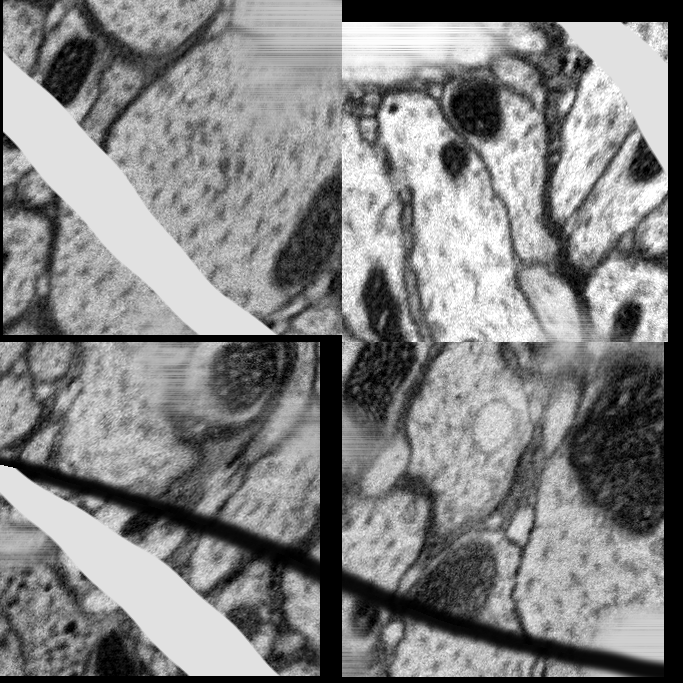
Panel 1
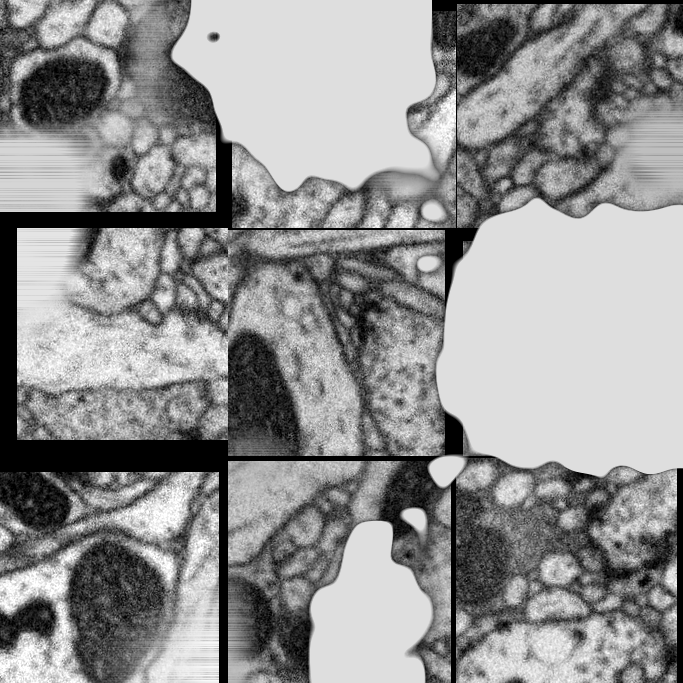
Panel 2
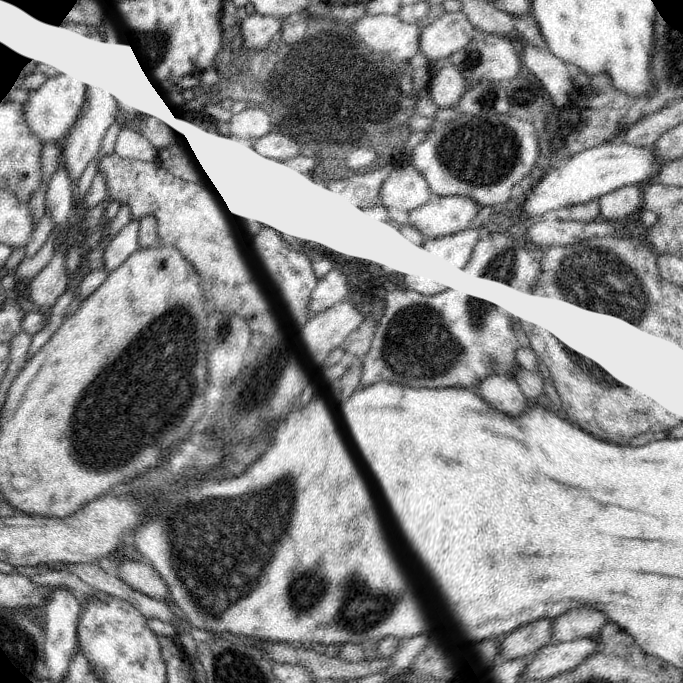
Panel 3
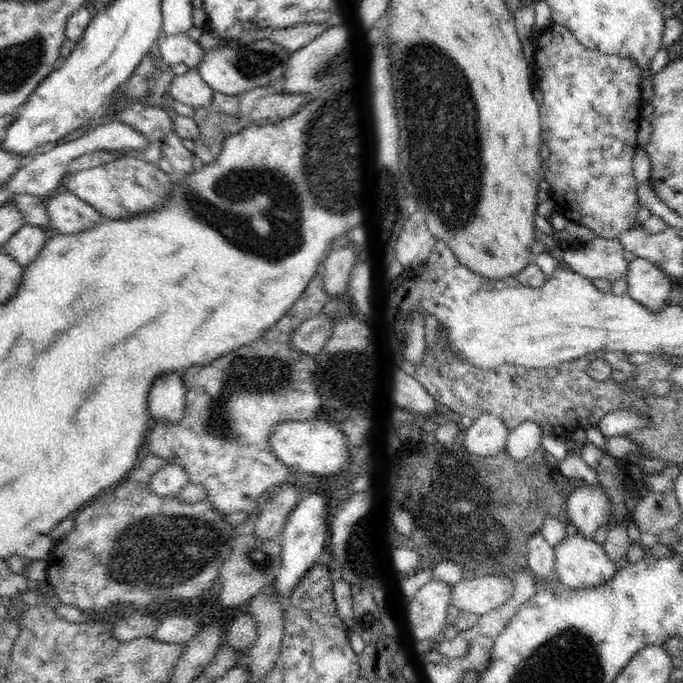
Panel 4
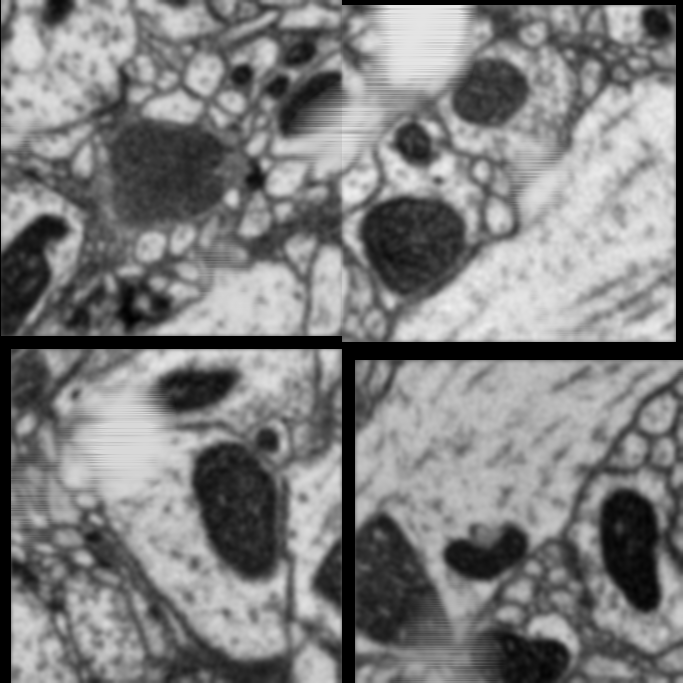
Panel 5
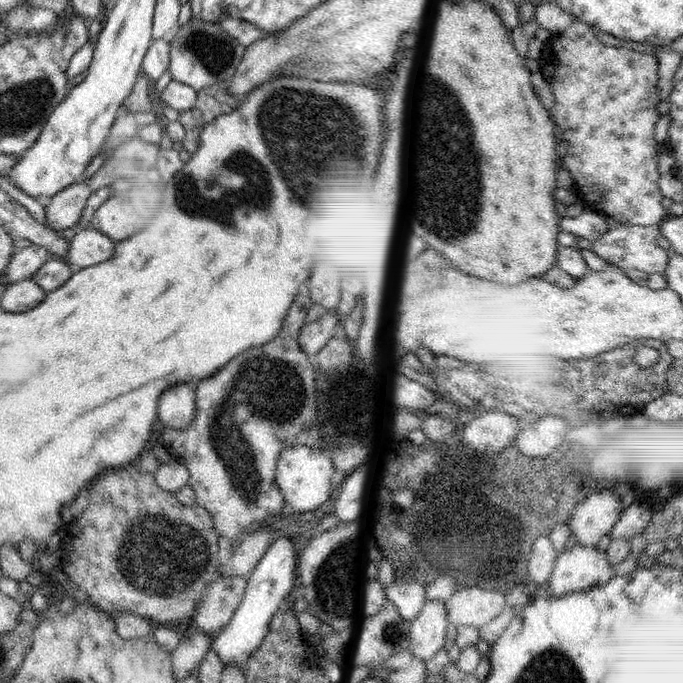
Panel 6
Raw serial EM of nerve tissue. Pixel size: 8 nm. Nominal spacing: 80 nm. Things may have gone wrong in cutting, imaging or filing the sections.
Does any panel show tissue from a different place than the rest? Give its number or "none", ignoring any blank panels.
1

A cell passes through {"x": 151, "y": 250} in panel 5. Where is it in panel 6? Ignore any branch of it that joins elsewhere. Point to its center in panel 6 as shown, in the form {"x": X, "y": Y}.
{"x": 542, "y": 439}

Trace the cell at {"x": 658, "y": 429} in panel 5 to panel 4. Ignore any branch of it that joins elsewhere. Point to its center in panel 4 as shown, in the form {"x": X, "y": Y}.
{"x": 69, "y": 214}

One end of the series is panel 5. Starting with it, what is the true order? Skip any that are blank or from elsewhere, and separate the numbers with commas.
5, 3, 2, 6, 4

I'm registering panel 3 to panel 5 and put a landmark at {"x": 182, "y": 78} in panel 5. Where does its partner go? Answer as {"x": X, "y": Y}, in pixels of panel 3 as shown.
{"x": 431, "y": 24}

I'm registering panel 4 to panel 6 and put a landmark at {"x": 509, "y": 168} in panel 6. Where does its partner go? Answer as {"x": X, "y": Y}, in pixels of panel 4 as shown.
{"x": 507, "y": 168}

